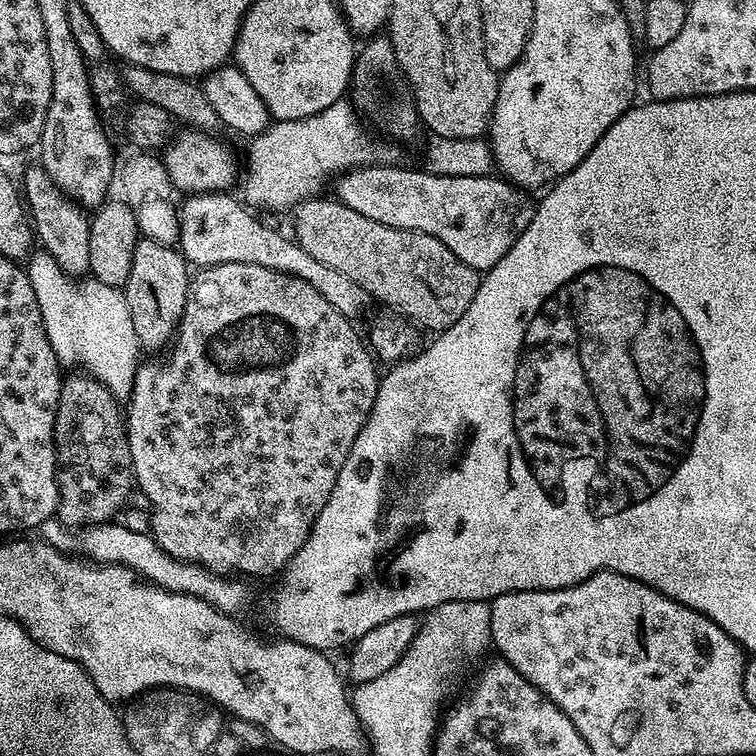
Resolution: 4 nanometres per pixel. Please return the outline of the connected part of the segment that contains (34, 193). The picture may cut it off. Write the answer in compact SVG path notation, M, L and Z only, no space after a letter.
M42 166L28 168L24 172L24 188L22 184L22 200L30 213L30 223L34 229L35 239L39 247L54 258L64 272L84 274L88 272L90 262L90 220L85 209L69 199L46 174Z

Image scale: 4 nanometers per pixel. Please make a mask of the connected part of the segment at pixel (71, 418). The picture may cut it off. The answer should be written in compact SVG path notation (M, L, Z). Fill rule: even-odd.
M79 375L72 376L69 380L67 377L60 385L58 410L52 435L56 440L56 459L60 467L56 474L56 484L60 488L58 516L68 526L74 524L93 526L109 523L115 517L112 515L127 502L128 491L133 491L134 488L132 455L128 445L126 420L116 397L102 382L98 382L96 377Z

